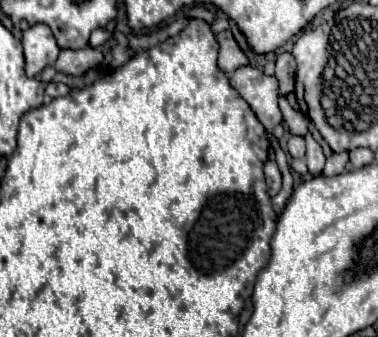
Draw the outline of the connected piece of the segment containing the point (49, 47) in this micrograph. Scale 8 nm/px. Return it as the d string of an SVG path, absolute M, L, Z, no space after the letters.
M42 23L24 31L22 45L24 45L28 77L40 75L52 63L52 57L60 55L60 49L56 45L52 31L48 29L48 25L42 25Z

